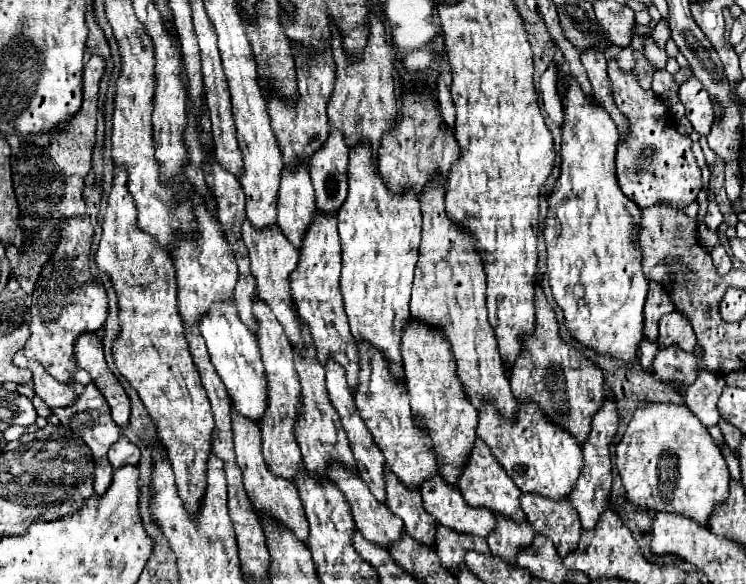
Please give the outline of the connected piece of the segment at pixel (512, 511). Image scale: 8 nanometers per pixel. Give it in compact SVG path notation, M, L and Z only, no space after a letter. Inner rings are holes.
M478 440L478 444L474 446L474 456L470 456L470 464L466 466L466 472L462 474L462 480L458 480L458 490L462 492L466 504L474 508L488 508L490 512L494 514L498 512L500 516L506 516L518 524L526 520L526 514L520 508L522 492L518 492L516 484L506 476L504 468L494 460L490 448L486 448L482 440Z

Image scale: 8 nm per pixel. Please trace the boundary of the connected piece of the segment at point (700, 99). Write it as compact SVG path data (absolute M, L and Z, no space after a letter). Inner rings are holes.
M690 78L686 84L680 86L680 102L686 108L686 118L694 126L694 130L700 136L708 136L712 128L712 108L710 108L710 96L706 88L700 84L698 78Z

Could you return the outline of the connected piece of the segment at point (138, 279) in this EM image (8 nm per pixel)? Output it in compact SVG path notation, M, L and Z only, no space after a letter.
M116 168L108 208L102 222L102 238L96 250L96 264L114 282L120 298L120 326L122 332L114 340L112 356L120 374L138 392L148 414L158 426L158 434L168 448L168 460L176 476L178 496L186 512L194 516L206 492L206 470L212 448L214 416L206 390L202 388L198 370L192 362L184 326L178 316L178 286L174 264L136 226L136 208L126 192L126 170Z

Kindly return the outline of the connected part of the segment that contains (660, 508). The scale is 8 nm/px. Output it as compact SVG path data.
M646 404L630 420L616 456L626 500L638 510L682 514L706 526L712 512L726 502L730 486L726 460L706 426L686 406Z

